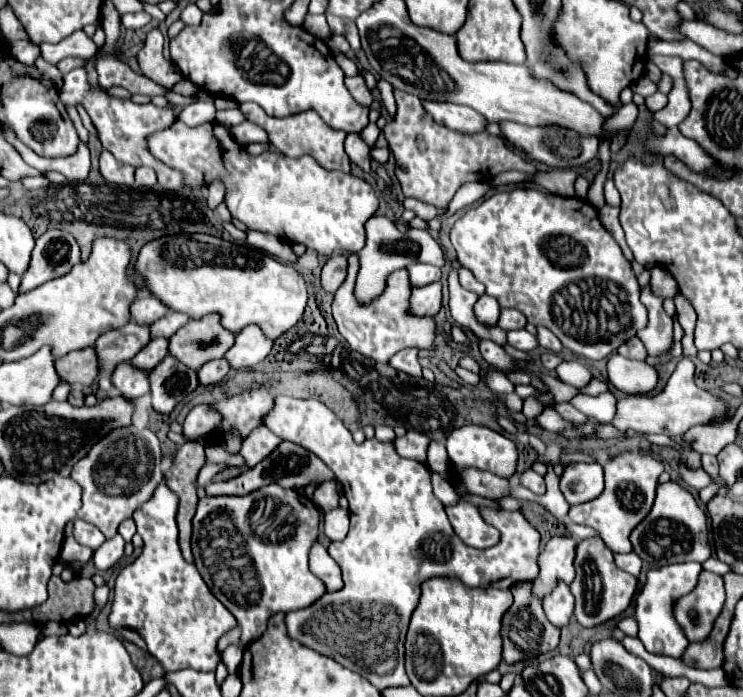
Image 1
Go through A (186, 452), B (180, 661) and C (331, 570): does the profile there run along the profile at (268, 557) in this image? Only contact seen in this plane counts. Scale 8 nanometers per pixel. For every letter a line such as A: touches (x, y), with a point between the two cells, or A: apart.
A: touches (191, 531)
B: touches (214, 595)
C: touches (312, 571)

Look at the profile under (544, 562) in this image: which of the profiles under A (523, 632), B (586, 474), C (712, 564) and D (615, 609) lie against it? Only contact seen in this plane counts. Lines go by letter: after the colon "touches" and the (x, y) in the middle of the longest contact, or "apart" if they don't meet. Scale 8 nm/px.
A: touches (533, 594)
B: apart
C: apart
D: touches (573, 563)

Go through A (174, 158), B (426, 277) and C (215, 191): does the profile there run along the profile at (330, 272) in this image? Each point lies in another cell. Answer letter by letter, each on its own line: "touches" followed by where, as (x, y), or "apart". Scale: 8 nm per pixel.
A: touches (335, 253)
B: apart
C: apart

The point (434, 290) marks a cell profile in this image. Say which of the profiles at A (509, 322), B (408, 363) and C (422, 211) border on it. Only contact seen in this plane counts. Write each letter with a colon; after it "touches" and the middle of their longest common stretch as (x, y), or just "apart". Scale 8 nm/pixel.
A: apart
B: apart
C: apart

